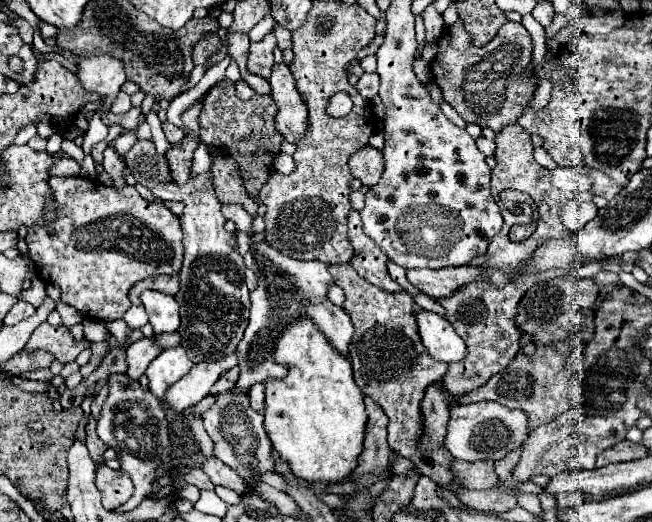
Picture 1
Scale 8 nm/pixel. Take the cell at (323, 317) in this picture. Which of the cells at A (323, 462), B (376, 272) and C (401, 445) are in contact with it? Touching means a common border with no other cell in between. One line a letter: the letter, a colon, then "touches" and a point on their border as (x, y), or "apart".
A: touches (325, 335)
B: apart
C: touches (353, 329)

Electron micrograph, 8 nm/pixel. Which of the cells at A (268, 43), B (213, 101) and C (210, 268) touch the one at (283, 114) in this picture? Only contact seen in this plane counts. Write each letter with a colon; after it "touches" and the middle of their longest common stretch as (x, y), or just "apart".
A: touches (270, 71)
B: touches (273, 118)
C: apart

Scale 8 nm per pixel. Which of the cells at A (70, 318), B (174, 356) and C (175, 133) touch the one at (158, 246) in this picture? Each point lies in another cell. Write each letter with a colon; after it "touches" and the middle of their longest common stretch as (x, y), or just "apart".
A: touches (75, 307)
B: apart
C: apart

